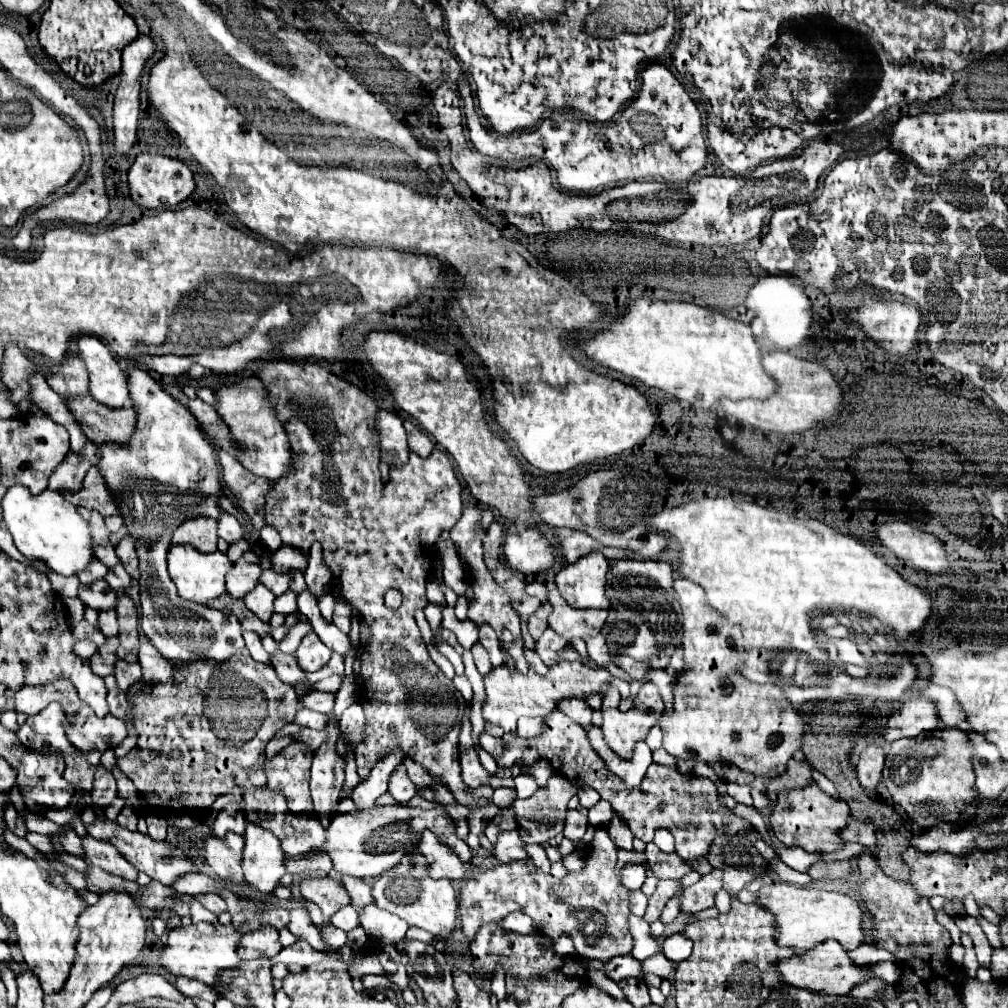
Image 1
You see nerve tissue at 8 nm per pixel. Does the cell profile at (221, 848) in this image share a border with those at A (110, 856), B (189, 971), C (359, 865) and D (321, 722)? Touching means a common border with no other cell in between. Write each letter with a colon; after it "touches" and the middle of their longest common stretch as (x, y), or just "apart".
A: apart
B: apart
C: apart
D: apart

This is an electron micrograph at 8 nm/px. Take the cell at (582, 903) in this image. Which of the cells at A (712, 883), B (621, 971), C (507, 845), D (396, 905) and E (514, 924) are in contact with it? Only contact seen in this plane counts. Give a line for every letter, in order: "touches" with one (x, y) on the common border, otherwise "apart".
A: apart
B: touches (610, 960)
C: touches (515, 860)
D: touches (457, 911)
E: touches (526, 915)

